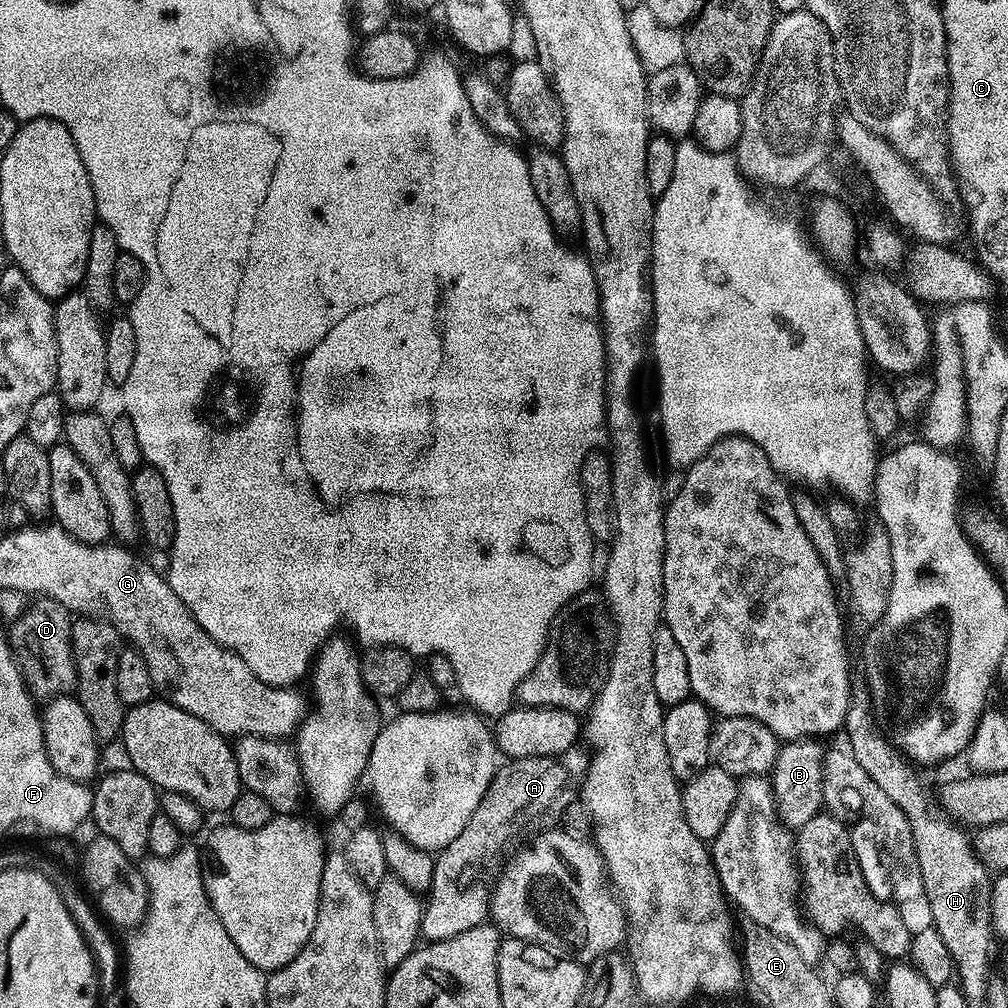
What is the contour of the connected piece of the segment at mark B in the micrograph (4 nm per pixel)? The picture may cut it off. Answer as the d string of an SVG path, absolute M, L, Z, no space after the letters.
M812 738L781 743L780 752L772 764L770 781L777 818L789 830L806 826L806 822L821 815L824 808L823 760L826 752L816 744L819 743Z

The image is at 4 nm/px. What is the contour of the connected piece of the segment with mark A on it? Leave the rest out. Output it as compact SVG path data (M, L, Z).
M574 747L566 750L560 756L509 759L504 762L508 764L501 763L497 767L486 794L482 794L482 798L478 802L478 810L474 810L474 814L470 814L470 822L466 822L466 826L462 826L462 834L458 834L458 838L454 838L454 842L441 848L435 857L434 878L431 888L426 893L424 917L420 919L420 934L425 941L454 938L454 934L462 934L462 930L470 930L489 919L490 880L488 884L488 872L484 867L499 854L504 840L510 839L519 828L524 828L527 824L555 825L552 823L575 800L577 803L584 775L588 772L589 761L589 757L583 756L580 751L579 747Z

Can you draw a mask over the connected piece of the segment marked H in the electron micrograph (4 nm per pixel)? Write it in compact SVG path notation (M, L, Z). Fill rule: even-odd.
M853 691L848 700L843 731L848 732L848 744L859 766L870 774L889 796L889 800L906 814L910 830L914 834L914 850L918 854L918 870L922 870L922 886L930 902L932 924L942 934L946 950L950 950L954 976L964 996L973 1005L984 1004L984 995L990 983L988 976L988 951L992 948L994 933L990 898L992 881L988 869L973 852L969 833L940 811L937 801L924 789L917 769L911 760L902 756L885 735L872 729L872 701L867 691Z

